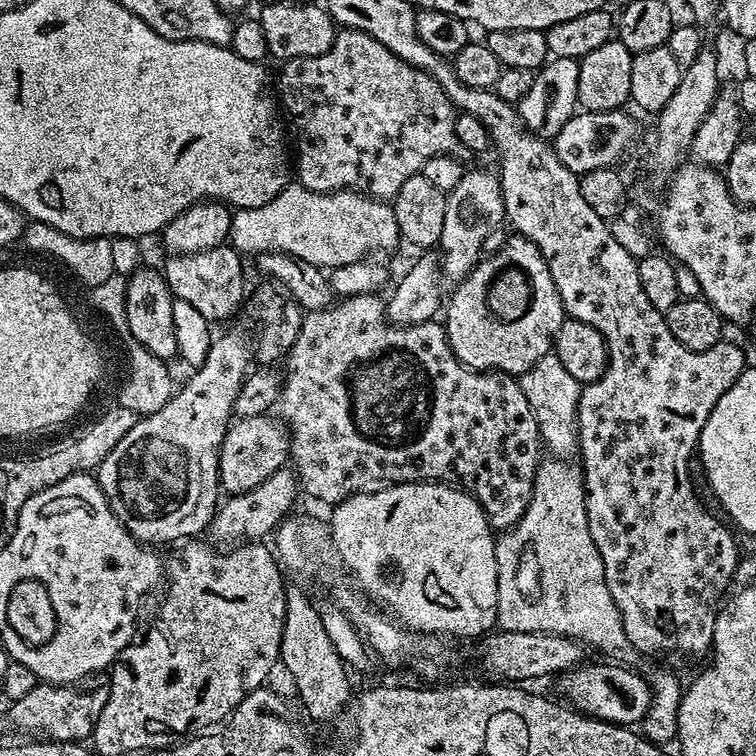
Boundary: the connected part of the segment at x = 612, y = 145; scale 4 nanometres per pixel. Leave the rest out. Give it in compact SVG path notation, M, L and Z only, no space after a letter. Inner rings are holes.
M598 110L597 112L577 111L575 116L562 126L562 130L551 141L556 157L566 170L583 174L590 170L602 170L619 165L619 160L628 152L636 140L636 120L628 110Z

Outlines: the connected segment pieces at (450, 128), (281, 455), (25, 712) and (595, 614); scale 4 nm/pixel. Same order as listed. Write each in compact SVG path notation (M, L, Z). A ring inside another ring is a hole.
M340 28L326 54L294 58L281 68L284 69L280 72L278 96L283 107L284 104L288 107L296 136L301 140L300 153L294 156L294 176L310 190L351 190L388 202L402 190L406 178L420 175L430 158L443 155L459 159L465 153L454 133L456 109L437 80L420 68L402 62L398 54L390 54L378 38L370 38L362 30ZM384 132L388 132L388 188L384 185Z
M265 414L229 423L220 447L220 486L225 493L252 491L290 460L290 433L279 419Z
M107 671L96 672L74 684L46 684L38 682L30 694L11 701L8 708L8 724L25 732L28 738L43 738L58 744L74 744L84 742L91 737L94 726L98 722L98 714L102 714L102 706L106 706L106 698L110 694L110 676Z
M544 458L536 467L530 506L514 527L501 531L496 542L498 566L497 625L505 632L549 632L579 640L589 649L620 652L629 647L622 614L610 598L598 546L590 538L584 501L584 473L568 458Z

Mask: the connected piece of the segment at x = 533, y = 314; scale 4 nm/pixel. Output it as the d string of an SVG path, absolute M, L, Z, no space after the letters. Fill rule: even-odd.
M519 234L509 235L500 250L479 260L471 274L451 291L452 297L446 300L446 331L454 354L466 367L477 372L506 372L519 377L520 373L530 370L538 358L553 351L558 326L562 326L566 313L554 278L546 266L546 258L542 258L532 240Z

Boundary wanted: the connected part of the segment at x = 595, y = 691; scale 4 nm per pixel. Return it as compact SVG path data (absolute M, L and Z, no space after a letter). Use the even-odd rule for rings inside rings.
M585 662L568 672L560 673L555 677L554 683L557 690L565 696L563 699L576 711L596 720L605 720L608 724L636 726L650 710L652 687L639 671L636 673L634 669L623 668L620 664Z

